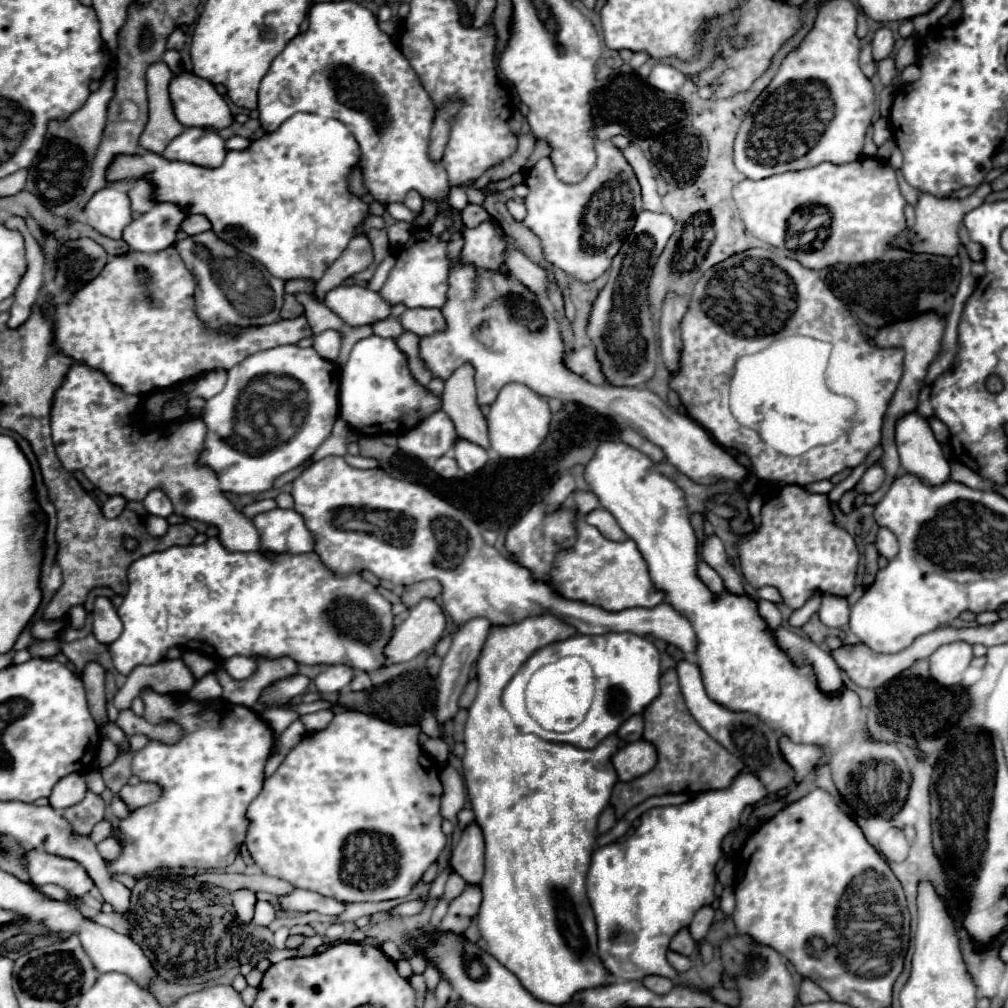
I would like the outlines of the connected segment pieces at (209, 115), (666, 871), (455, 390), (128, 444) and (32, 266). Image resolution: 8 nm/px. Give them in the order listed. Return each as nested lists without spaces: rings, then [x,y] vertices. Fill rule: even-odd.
[[[182,73],[170,83],[170,97],[176,117],[186,127],[226,129],[232,125],[230,107],[216,93],[214,85],[194,73]]]
[[[744,773],[738,775],[728,789],[700,793],[696,799],[686,801],[678,807],[652,807],[644,813],[640,827],[634,831],[634,835],[594,851],[592,865],[586,877],[586,893],[592,901],[598,923],[598,955],[616,981],[662,975],[670,977],[674,983],[680,983],[678,973],[666,961],[670,939],[682,927],[690,925],[692,913],[696,913],[702,905],[710,905],[714,901],[716,863],[722,857],[722,841],[728,833],[738,829],[744,807],[760,803],[766,795],[768,793],[764,785],[754,775]],[[630,935],[634,935],[634,943],[628,941]]]
[[[464,363],[452,377],[448,377],[444,393],[442,393],[442,411],[454,421],[458,437],[472,441],[484,449],[488,443],[488,427],[486,417],[480,411],[476,401],[476,385],[474,385],[474,369]]]
[[[74,361],[66,373],[64,385],[54,393],[50,411],[52,441],[62,467],[70,473],[76,469],[84,471],[106,495],[122,495],[134,501],[138,501],[138,479],[156,479],[154,487],[168,493],[174,513],[216,525],[222,545],[230,551],[260,551],[260,537],[254,523],[232,507],[218,489],[212,469],[198,461],[204,449],[204,433],[208,431],[204,421],[190,417],[144,433],[140,425],[136,427],[134,417],[138,401],[138,395],[124,393],[98,369]]]
[[[10,217],[6,221],[6,225],[10,229],[18,229],[22,235],[24,235],[24,241],[26,241],[26,259],[28,259],[28,271],[26,275],[22,277],[20,285],[16,287],[16,293],[14,293],[14,305],[10,309],[10,319],[8,319],[8,327],[16,329],[20,327],[28,317],[30,317],[30,311],[32,311],[32,305],[42,289],[42,283],[44,283],[44,265],[46,265],[46,257],[42,253],[42,247],[38,245],[38,241],[34,239],[34,235],[28,231],[26,227],[26,221],[22,217]]]

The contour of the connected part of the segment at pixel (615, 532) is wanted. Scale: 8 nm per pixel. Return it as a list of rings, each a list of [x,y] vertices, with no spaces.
[[[594,509],[588,515],[584,515],[584,519],[590,525],[594,525],[604,537],[608,537],[612,541],[624,541],[626,539],[626,533],[620,529],[616,519],[606,509]]]

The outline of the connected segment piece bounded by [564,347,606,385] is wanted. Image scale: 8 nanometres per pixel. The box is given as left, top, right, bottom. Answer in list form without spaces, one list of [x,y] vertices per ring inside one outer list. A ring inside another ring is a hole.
[[[582,347],[576,351],[566,353],[566,365],[582,375],[586,381],[594,383],[594,385],[604,385],[604,373],[600,373],[600,361],[596,361],[596,349],[592,347]]]

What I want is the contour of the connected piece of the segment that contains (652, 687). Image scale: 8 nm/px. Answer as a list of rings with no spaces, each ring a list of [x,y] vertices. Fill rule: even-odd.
[[[606,633],[606,635],[572,635],[564,641],[550,643],[536,651],[522,667],[520,671],[512,677],[512,681],[506,685],[502,693],[502,701],[506,711],[510,713],[512,721],[522,733],[532,733],[544,741],[560,741],[560,743],[570,743],[582,749],[592,749],[596,747],[602,739],[608,735],[616,733],[616,729],[632,715],[642,713],[660,693],[658,687],[660,679],[660,655],[658,649],[640,635],[634,633]],[[568,655],[580,655],[584,657],[594,671],[596,677],[596,689],[594,689],[594,701],[592,707],[586,715],[586,719],[572,731],[568,733],[556,733],[556,731],[546,731],[542,729],[528,713],[526,713],[526,703],[524,703],[524,689],[532,677],[532,673],[548,663],[552,663],[556,657],[568,657]]]

